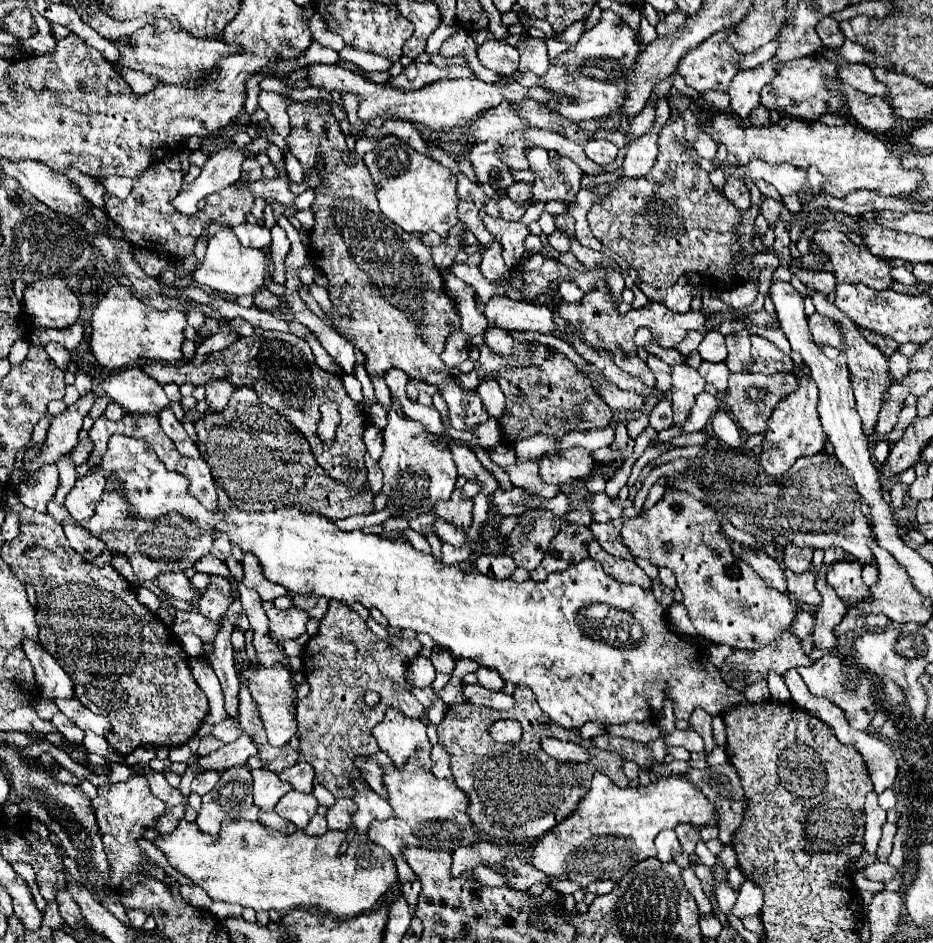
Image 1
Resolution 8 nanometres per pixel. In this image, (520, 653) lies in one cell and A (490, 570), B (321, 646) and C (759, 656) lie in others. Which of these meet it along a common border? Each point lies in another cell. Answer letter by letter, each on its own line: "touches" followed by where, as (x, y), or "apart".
A: touches (490, 576)
B: touches (338, 601)
C: touches (727, 683)

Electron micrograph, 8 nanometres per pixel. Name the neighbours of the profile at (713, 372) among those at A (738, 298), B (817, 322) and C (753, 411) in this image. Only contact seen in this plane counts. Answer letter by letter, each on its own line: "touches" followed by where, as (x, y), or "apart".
A: apart
B: apart
C: touches (727, 384)

